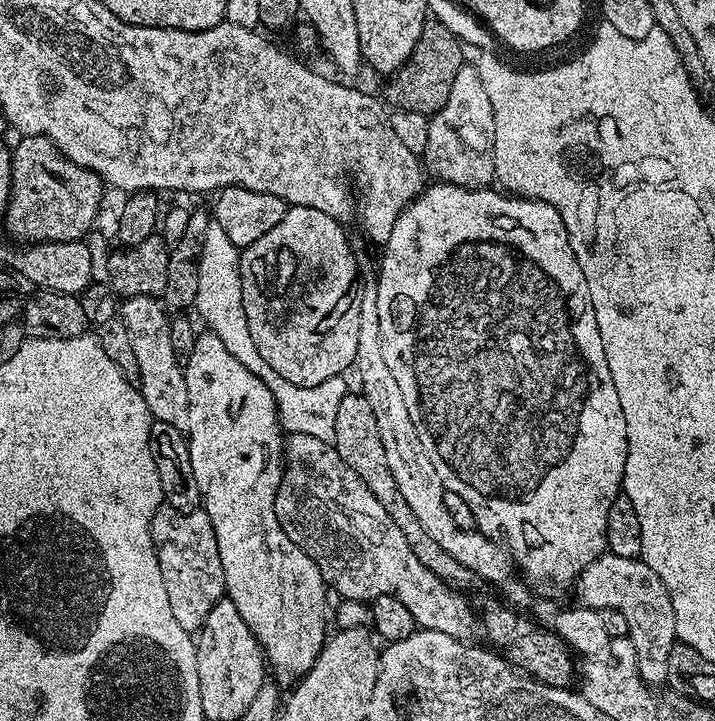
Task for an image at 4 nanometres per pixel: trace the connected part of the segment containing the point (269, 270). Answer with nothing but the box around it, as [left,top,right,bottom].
[240,205,360,387]

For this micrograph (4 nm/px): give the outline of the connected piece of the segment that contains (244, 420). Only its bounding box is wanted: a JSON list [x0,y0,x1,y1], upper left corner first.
[182,330,326,685]

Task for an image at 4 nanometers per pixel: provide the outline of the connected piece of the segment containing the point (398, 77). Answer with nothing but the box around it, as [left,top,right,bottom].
[382,18,466,118]

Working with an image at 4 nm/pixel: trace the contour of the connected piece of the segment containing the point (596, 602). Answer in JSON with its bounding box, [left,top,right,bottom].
[574,554,678,686]

